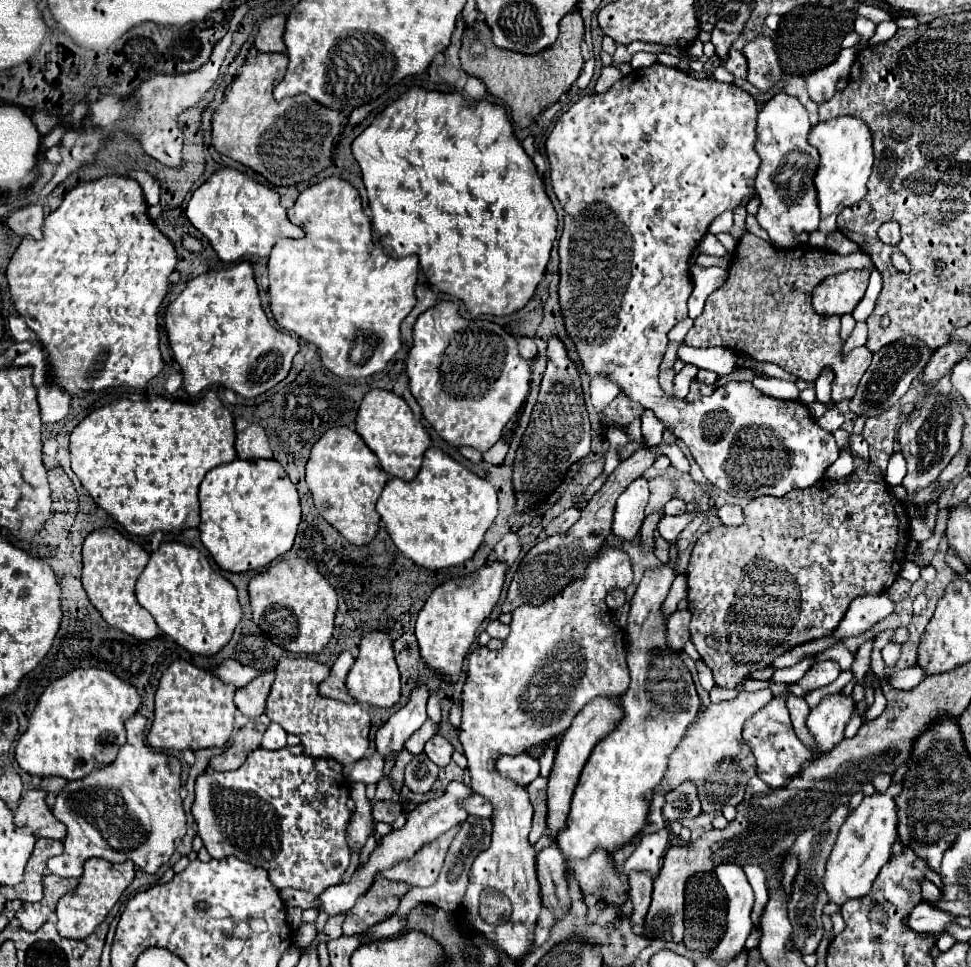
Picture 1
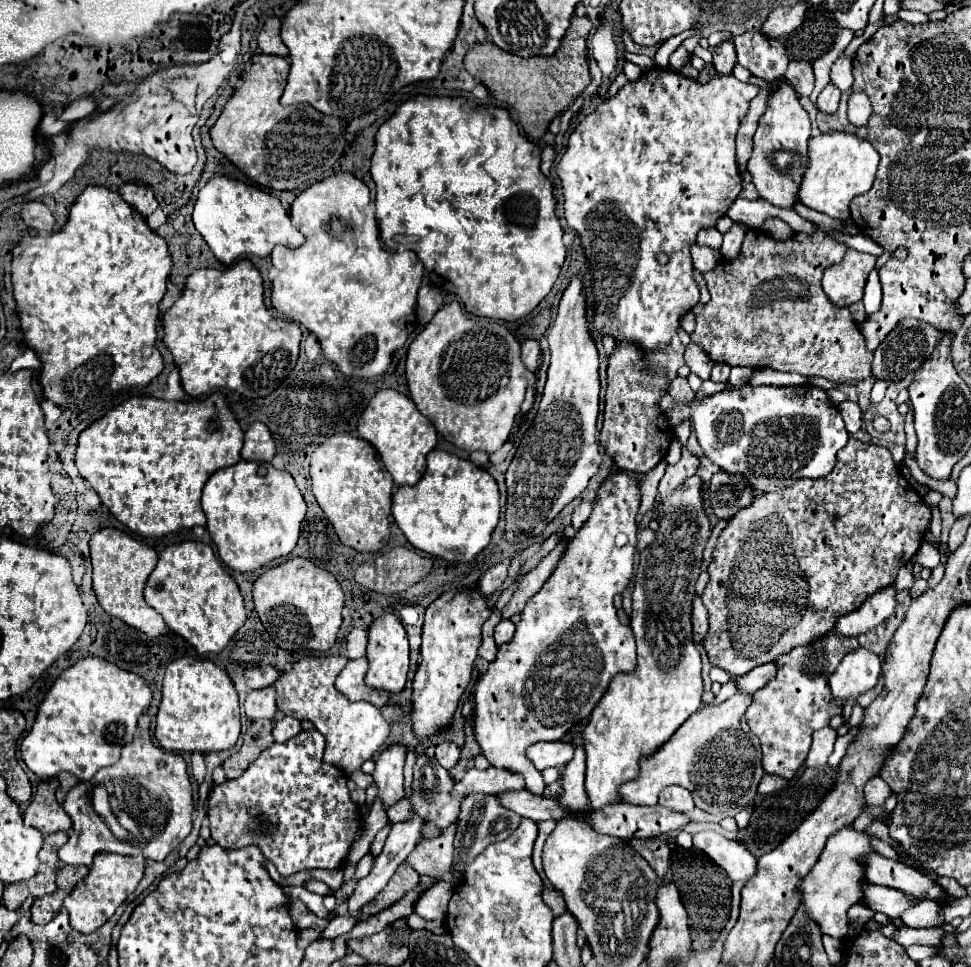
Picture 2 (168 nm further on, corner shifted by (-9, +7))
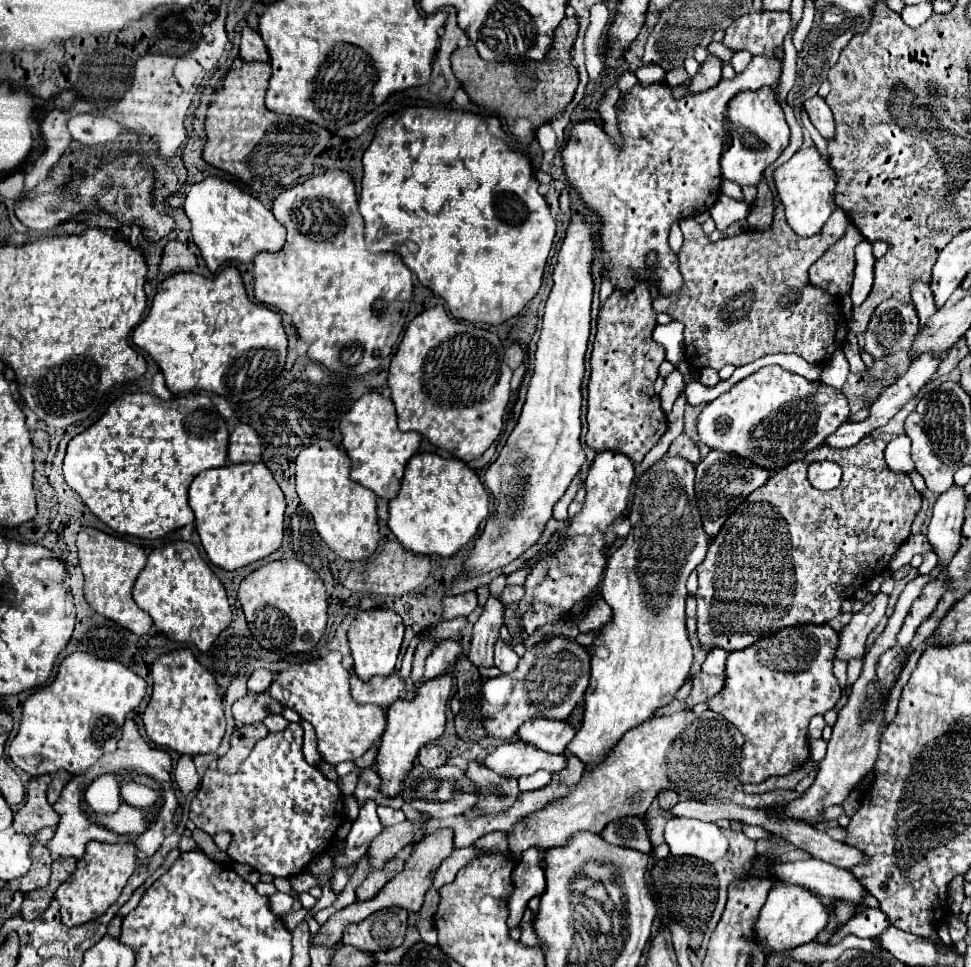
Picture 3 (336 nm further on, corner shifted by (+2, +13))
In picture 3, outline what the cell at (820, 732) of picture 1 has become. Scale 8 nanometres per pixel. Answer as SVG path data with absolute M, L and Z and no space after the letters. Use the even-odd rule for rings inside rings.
M876 593L872 601L864 603L864 607L858 613L854 613L852 621L840 631L840 643L836 651L836 657L840 661L848 663L850 659L866 655L866 649L864 649L866 637L884 617L886 605L888 605L888 595Z

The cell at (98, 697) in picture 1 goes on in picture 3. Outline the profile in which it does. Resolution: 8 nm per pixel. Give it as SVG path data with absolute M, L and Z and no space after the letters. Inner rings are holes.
M72 653L58 665L58 673L50 685L34 691L22 705L22 723L8 747L12 763L32 777L56 773L60 767L72 775L80 775L90 769L102 753L116 751L116 743L122 735L122 725L128 713L132 713L146 695L146 681L128 667L116 661L104 661L88 653Z

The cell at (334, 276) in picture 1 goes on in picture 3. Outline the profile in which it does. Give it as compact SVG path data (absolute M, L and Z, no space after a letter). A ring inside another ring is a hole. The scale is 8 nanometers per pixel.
M326 171L326 173L322 173L318 177L312 177L312 179L300 183L296 187L290 187L274 199L272 213L276 215L276 219L280 223L286 225L288 237L286 237L286 243L280 251L276 251L276 253L258 253L256 255L256 259L254 259L254 297L256 297L256 301L266 303L266 305L290 315L294 327L298 329L298 335L308 345L308 357L312 361L318 361L326 369L338 371L338 373L352 373L352 375L364 375L364 373L376 369L380 365L380 361L392 353L392 347L394 347L394 343L398 341L398 337L404 329L410 299L412 299L412 291L414 291L414 283L412 283L412 271L400 261L398 253L370 253L366 249L364 223L362 223L362 215L358 211L358 197L356 197L356 187L354 187L352 175L346 173L346 171Z

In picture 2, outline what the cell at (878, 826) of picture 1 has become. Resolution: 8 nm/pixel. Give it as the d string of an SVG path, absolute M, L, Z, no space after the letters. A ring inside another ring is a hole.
M845 827L837 835L833 835L827 841L825 851L821 853L821 859L817 865L809 871L809 875L797 885L801 891L801 905L805 909L805 915L811 917L817 925L821 935L831 935L841 939L847 929L847 909L861 901L861 885L863 885L863 865L859 863L861 855L871 853L869 835L865 831L857 833L853 827Z

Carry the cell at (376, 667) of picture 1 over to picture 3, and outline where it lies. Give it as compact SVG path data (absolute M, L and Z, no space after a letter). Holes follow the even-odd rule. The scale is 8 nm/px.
M390 609L360 611L348 629L350 651L354 657L354 673L362 681L368 681L374 675L388 677L396 667L402 639L404 639L404 623L402 623L402 617L398 613L394 613Z

